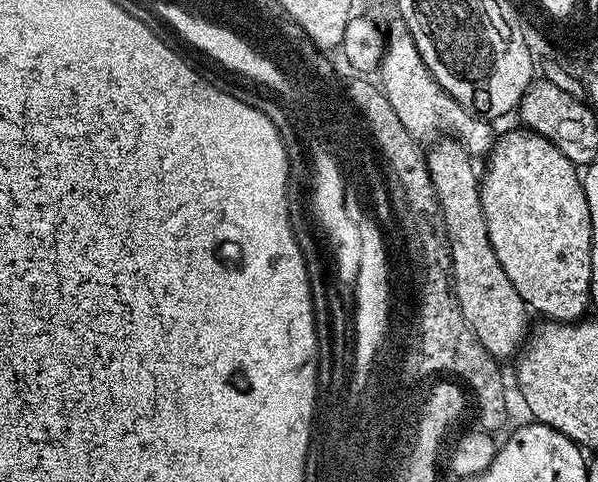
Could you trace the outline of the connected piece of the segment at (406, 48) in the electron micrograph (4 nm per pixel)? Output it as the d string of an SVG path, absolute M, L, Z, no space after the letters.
M395 20L391 27L386 27L383 59L377 69L377 78L389 104L393 104L393 112L397 112L401 124L409 128L414 138L435 140L440 136L450 136L473 156L491 153L497 137L496 131L491 131L492 123L472 114L443 91L441 84L437 84L429 72L425 60L421 60L421 52L417 52L417 44L413 44L413 36L401 20Z

